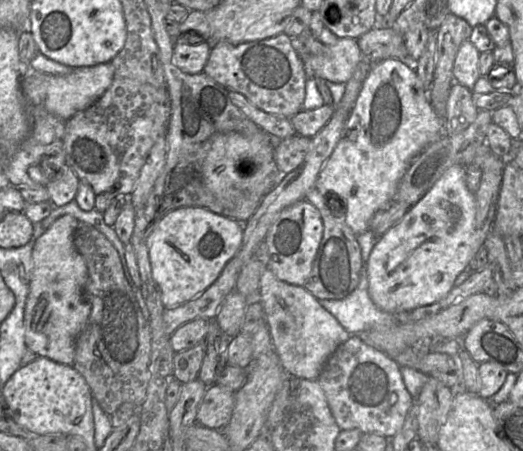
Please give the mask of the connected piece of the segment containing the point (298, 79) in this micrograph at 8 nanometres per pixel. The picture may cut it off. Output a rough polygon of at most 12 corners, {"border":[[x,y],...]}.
{"border":[[285,32],[213,43],[204,73],[267,113],[302,109],[308,77]]}

